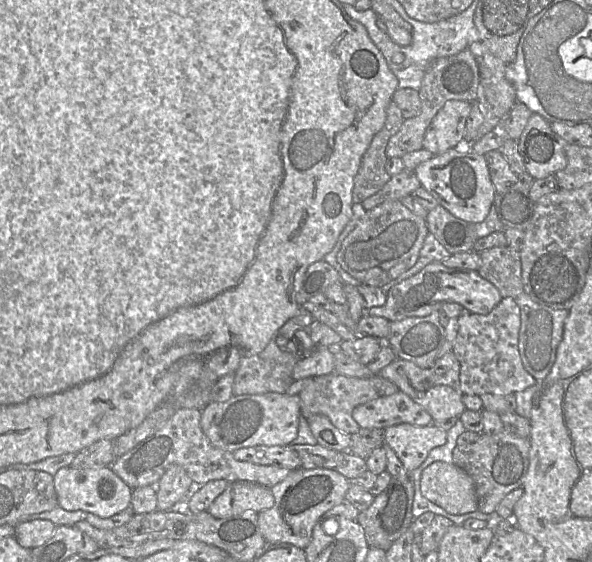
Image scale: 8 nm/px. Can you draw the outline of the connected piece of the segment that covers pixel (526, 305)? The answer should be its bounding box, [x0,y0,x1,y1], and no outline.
[513,292,569,418]

